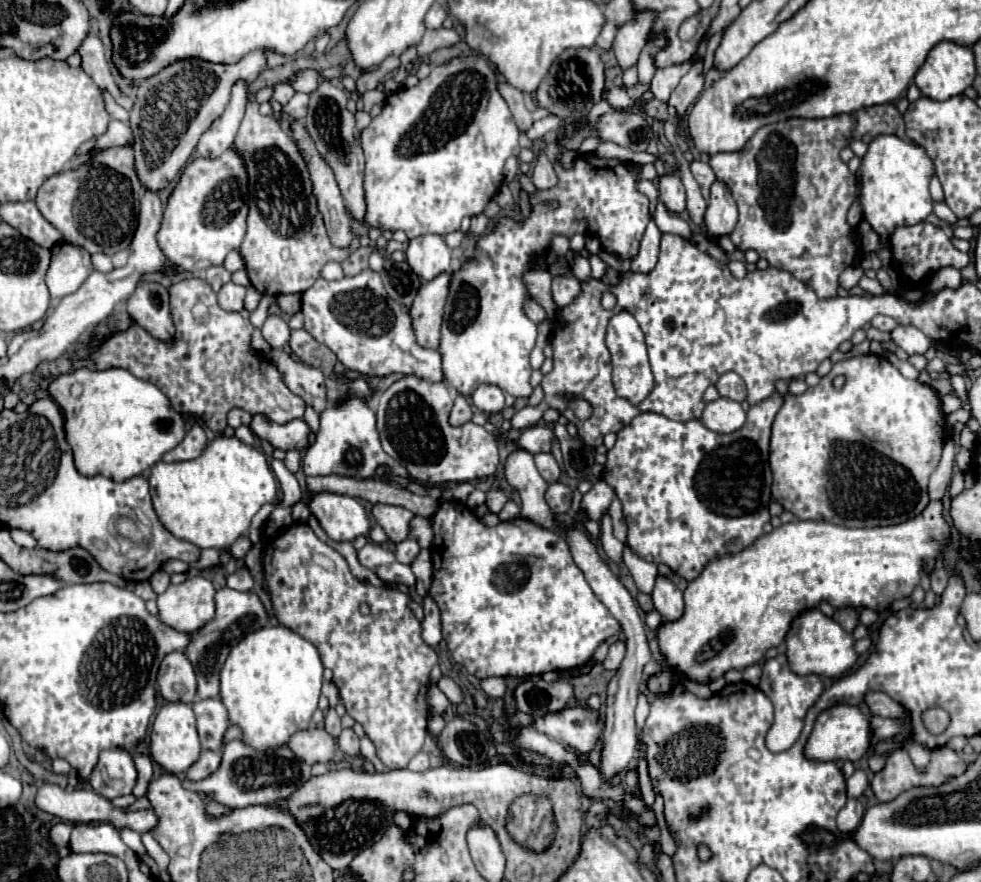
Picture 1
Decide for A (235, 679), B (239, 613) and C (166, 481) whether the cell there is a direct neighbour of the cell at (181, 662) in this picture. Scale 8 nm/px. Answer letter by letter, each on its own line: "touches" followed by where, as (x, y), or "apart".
A: apart
B: touches (195, 672)
C: apart

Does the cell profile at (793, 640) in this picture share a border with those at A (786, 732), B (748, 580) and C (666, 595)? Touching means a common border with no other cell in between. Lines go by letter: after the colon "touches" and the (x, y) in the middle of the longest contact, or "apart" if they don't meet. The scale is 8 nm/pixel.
A: touches (797, 673)
B: touches (793, 619)
C: apart

